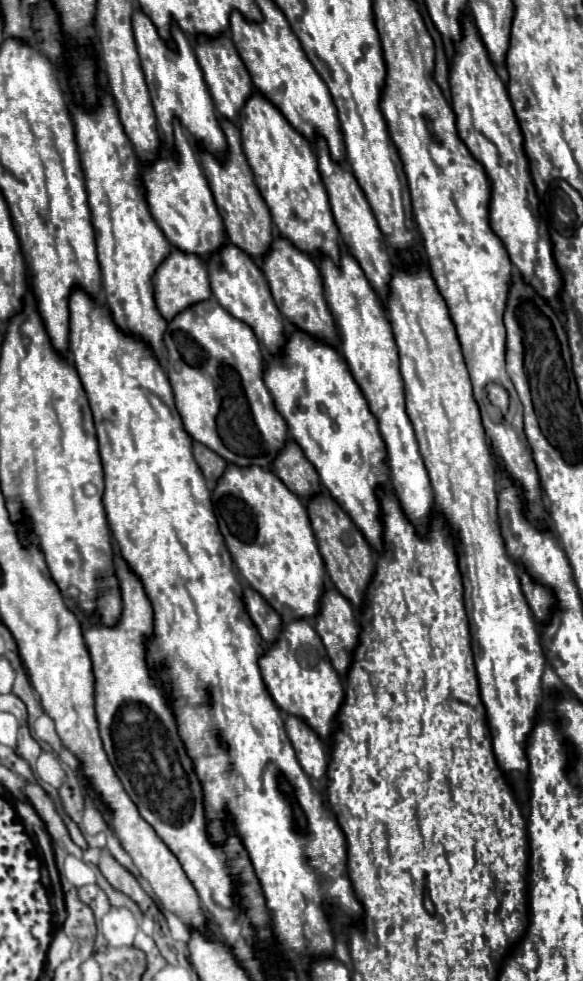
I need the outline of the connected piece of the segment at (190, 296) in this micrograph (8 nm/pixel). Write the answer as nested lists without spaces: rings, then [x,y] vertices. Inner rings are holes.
[[[172,249],[168,259],[154,273],[154,299],[156,299],[156,307],[158,307],[160,315],[166,321],[172,321],[184,309],[188,309],[196,303],[208,301],[210,297],[212,297],[212,289],[210,289],[206,263],[196,255],[188,255],[178,249]]]

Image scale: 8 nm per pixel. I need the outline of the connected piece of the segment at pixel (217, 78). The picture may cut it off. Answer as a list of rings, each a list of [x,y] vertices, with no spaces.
[[[222,35],[218,39],[204,39],[200,37],[194,45],[196,49],[196,55],[198,55],[198,63],[202,67],[202,73],[204,73],[204,79],[206,79],[206,85],[210,89],[210,95],[214,99],[214,105],[216,105],[216,111],[228,119],[228,121],[238,121],[238,115],[240,115],[240,109],[246,105],[246,101],[254,95],[254,85],[252,85],[252,79],[250,79],[250,73],[246,71],[232,39],[228,35]]]

